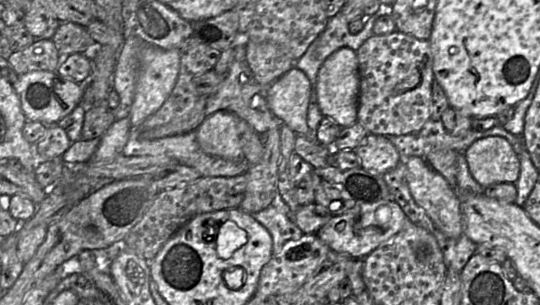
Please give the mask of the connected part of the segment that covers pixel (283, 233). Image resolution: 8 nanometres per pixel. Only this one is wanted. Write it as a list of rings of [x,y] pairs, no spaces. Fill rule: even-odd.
[[[278,192],[269,207],[251,215],[269,231],[273,254],[278,253],[285,242],[297,240],[304,234],[291,220],[291,211],[284,202],[279,200]]]

